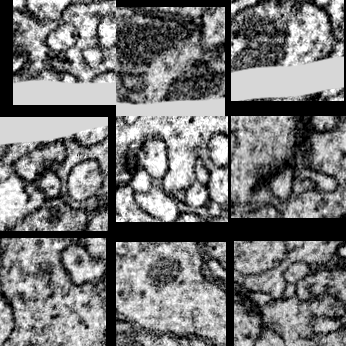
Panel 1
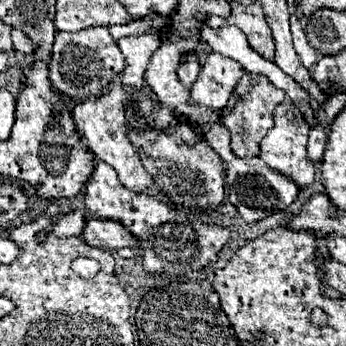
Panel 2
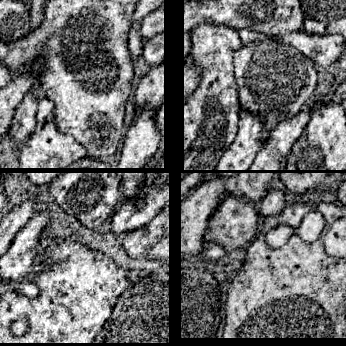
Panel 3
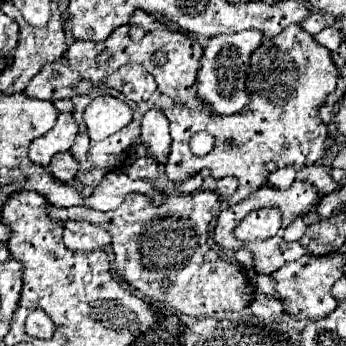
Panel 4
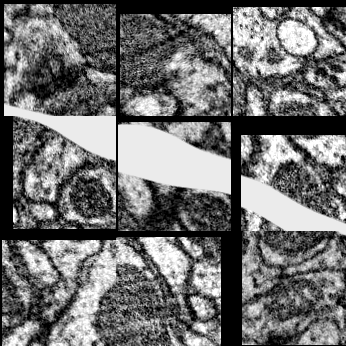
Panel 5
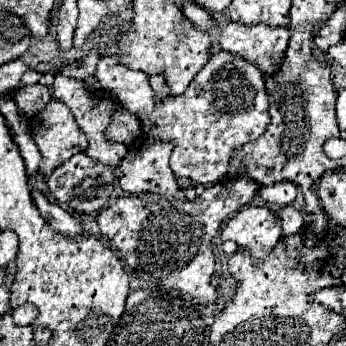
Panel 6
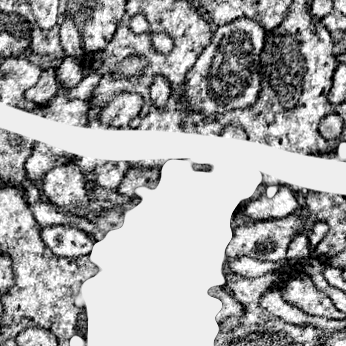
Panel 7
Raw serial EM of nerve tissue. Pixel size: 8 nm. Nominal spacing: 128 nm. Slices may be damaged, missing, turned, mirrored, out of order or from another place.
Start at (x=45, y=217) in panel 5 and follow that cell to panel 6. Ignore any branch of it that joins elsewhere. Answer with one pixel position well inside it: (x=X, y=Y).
(x=6, y=247)

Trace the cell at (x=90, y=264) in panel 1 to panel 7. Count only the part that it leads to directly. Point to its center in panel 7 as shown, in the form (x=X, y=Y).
(x=65, y=241)

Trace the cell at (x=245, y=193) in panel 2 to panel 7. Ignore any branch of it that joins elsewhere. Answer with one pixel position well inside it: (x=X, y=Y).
(x=65, y=187)

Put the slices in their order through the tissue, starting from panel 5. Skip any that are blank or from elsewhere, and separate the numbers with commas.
5, 3, 2, 6, 7, 4, 1

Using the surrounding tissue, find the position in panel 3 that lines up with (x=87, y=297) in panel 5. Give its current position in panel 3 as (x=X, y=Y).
(x=51, y=94)

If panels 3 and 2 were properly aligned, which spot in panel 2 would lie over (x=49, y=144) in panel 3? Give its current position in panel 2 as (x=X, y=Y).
(x=284, y=149)

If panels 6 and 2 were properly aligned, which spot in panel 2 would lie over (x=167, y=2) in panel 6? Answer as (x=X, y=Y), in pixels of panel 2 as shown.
(x=181, y=1)

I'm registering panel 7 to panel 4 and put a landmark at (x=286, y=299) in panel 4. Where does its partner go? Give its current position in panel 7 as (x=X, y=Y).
(x=287, y=308)

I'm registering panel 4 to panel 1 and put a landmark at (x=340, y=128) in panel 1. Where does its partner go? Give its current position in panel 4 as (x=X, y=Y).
(x=340, y=126)

